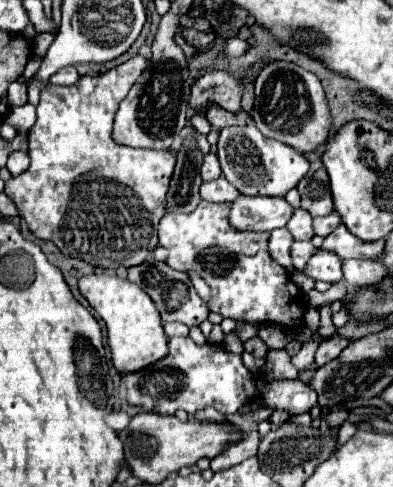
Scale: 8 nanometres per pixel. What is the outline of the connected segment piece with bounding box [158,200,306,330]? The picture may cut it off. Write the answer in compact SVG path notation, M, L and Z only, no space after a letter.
M200 202L192 214L166 212L158 226L158 238L168 248L168 266L188 272L194 270L210 286L210 312L218 312L224 318L250 324L276 324L294 330L304 324L306 300L302 290L292 282L292 306L290 306L290 276L268 254L268 232L242 232L228 222L230 204Z

